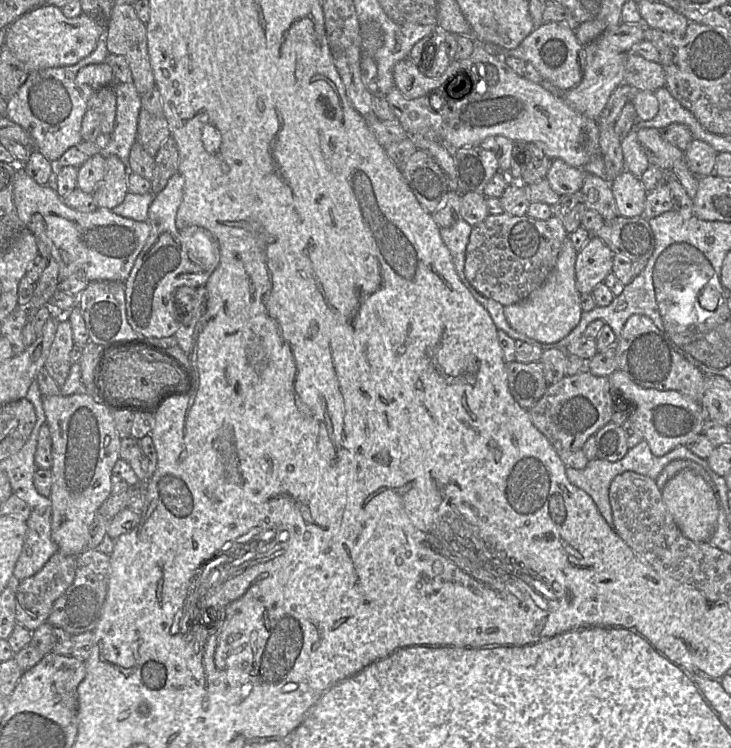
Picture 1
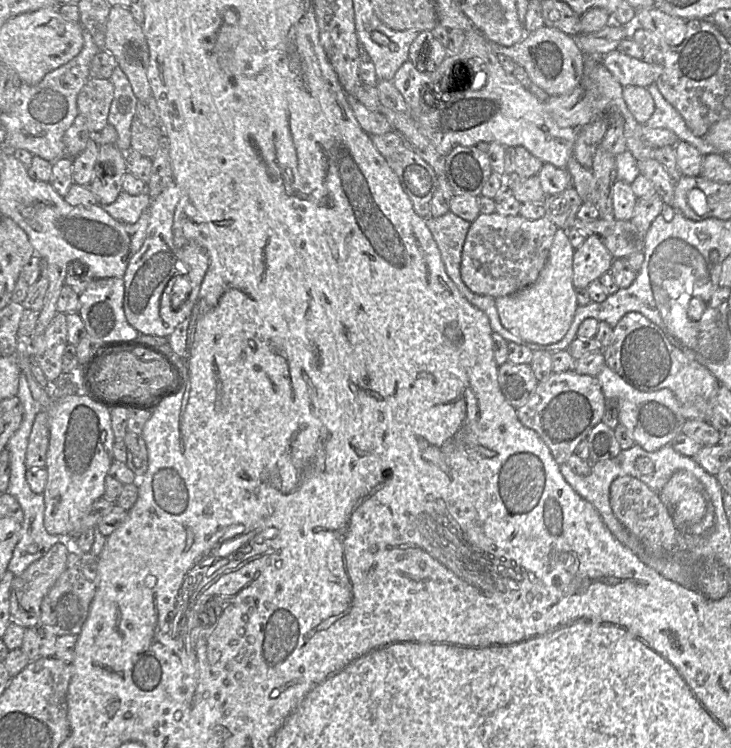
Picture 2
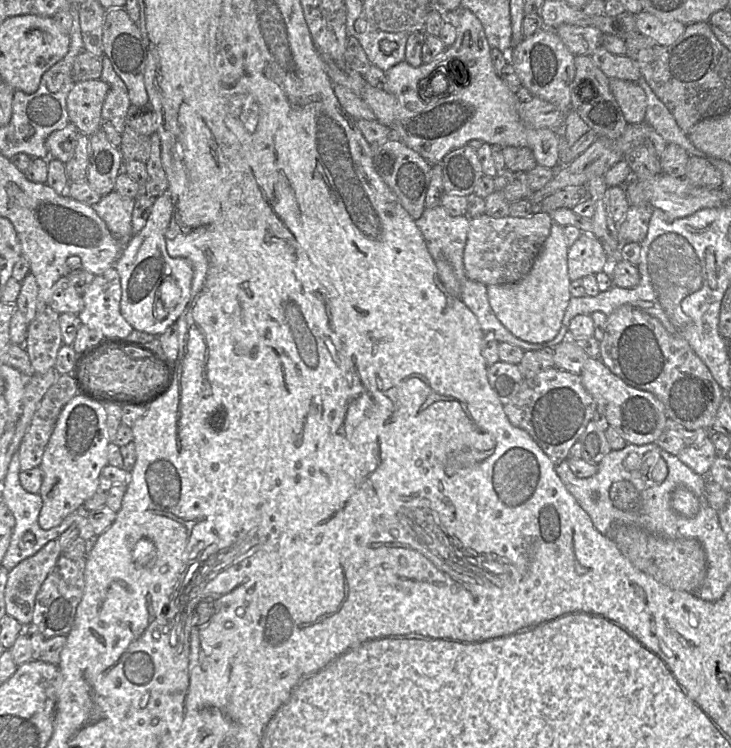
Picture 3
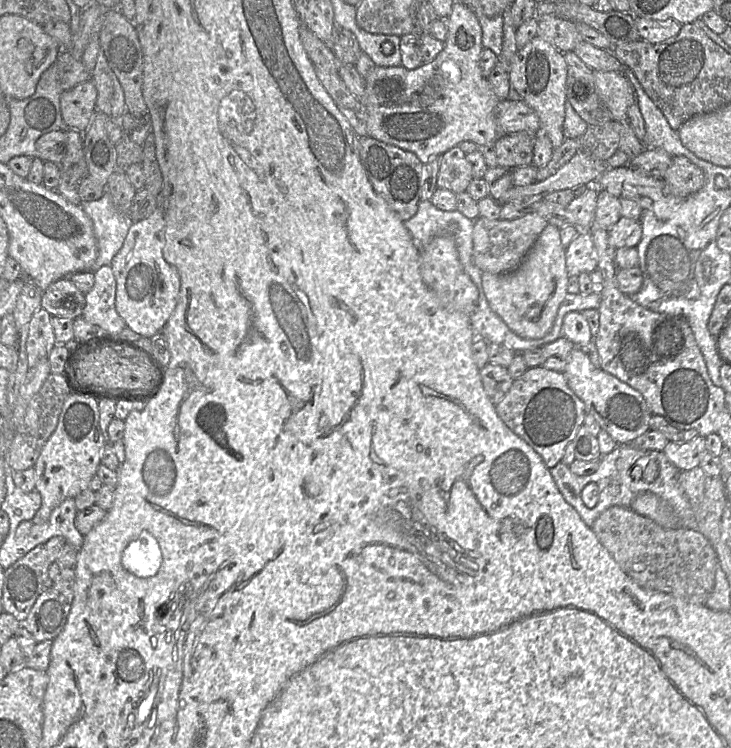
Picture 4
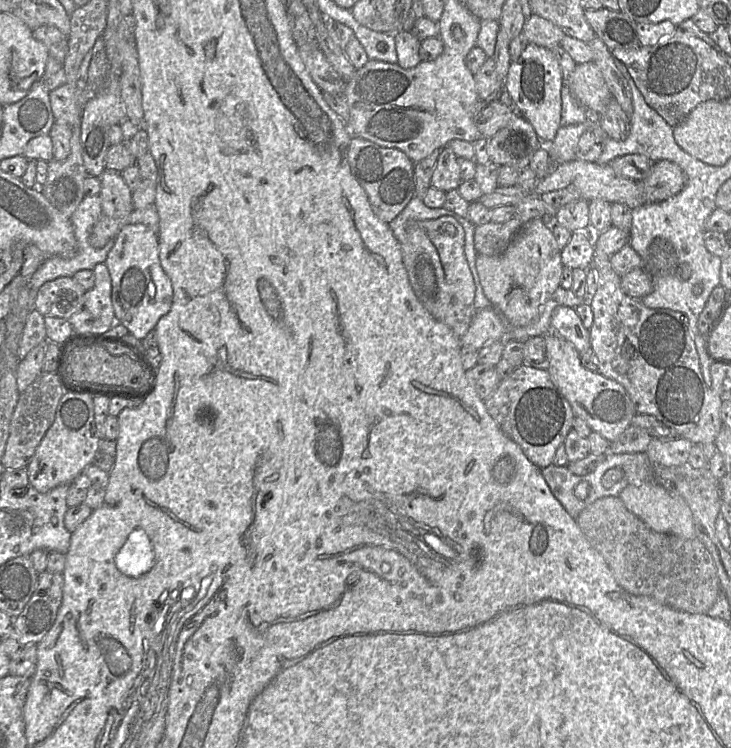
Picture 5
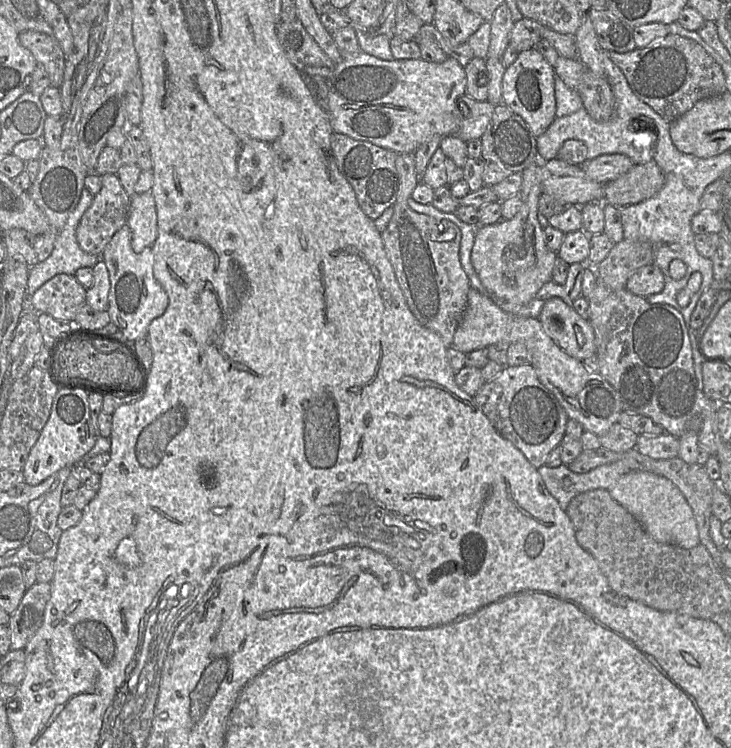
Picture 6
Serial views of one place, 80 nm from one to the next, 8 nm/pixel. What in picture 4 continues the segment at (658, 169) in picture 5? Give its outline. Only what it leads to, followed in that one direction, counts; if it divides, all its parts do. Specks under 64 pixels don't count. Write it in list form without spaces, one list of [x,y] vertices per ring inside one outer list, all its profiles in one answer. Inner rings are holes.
[[[677,156],[673,158],[671,166],[662,179],[667,193],[685,198],[702,188],[705,175],[702,169],[688,158]]]

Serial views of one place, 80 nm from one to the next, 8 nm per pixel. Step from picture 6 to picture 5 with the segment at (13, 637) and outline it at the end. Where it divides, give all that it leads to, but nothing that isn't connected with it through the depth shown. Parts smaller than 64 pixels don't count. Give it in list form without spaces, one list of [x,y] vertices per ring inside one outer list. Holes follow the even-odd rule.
[[[45,570],[39,574],[34,594],[12,622],[22,646],[37,644],[50,630],[62,602],[63,586],[62,573]]]

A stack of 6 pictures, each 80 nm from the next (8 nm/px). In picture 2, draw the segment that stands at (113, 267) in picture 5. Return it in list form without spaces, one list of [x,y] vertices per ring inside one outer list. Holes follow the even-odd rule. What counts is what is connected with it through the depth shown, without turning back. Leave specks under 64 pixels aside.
[[[172,182],[151,200],[145,240],[130,258],[123,276],[124,313],[128,323],[142,336],[168,338],[180,323],[190,318],[209,266],[208,254],[197,244],[185,248],[174,243],[172,227],[179,199],[179,189]]]

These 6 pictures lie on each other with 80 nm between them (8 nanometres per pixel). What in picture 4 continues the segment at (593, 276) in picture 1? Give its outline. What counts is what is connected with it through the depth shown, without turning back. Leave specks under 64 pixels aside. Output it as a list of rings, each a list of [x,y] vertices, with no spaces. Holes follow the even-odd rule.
[[[580,231],[566,247],[565,263],[568,276],[577,277],[597,269],[596,250],[588,231]]]

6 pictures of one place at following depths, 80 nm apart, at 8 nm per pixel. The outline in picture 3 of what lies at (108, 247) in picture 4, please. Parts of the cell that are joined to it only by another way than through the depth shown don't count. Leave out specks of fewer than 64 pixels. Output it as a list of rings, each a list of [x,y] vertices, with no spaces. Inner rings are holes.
[[[113,190],[98,203],[91,205],[121,247],[125,247],[133,236],[134,204],[135,199],[122,196]]]

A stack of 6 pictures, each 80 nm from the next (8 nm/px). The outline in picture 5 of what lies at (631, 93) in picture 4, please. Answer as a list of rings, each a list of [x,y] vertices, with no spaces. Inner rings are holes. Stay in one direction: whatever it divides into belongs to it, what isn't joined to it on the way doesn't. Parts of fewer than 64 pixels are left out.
[[[593,62],[577,63],[567,86],[577,101],[594,113],[602,113],[612,99],[601,71]]]

